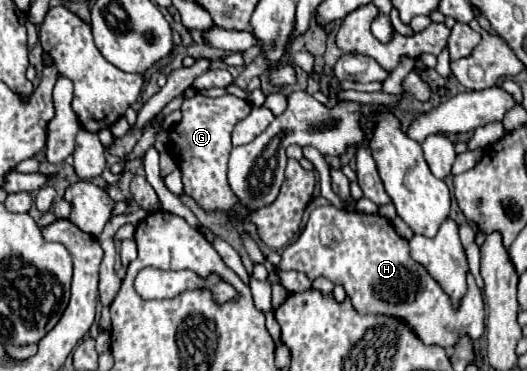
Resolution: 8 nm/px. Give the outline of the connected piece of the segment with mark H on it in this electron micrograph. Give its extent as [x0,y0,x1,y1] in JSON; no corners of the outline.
[279,204,485,348]

